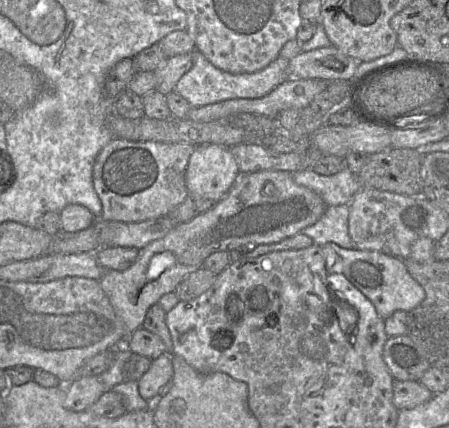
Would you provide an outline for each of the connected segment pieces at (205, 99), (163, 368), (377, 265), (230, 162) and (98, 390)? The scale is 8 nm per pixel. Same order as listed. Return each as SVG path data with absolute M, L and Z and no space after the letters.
M198 50L192 53L193 64L175 86L174 92L185 98L193 108L199 108L234 99L258 99L288 81L289 60L278 57L263 70L253 73L232 74L212 65Z
M163 353L151 361L149 369L138 380L138 390L143 399L149 400L159 393L160 388L173 376L171 353Z
M326 243L321 246L325 257L326 269L328 263L328 253L334 251L341 258L343 264L342 274L372 302L378 315L383 320L390 317L396 311L410 312L419 306L425 299L425 291L423 287L409 274L403 260L378 251L359 250L356 248L344 249L335 243Z
M217 144L196 146L185 173L189 194L218 202L229 192L240 176L230 148Z
M98 376L76 378L66 385L67 394L64 407L75 412L89 409L107 392Z

